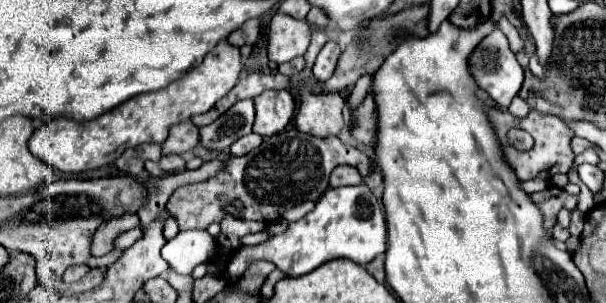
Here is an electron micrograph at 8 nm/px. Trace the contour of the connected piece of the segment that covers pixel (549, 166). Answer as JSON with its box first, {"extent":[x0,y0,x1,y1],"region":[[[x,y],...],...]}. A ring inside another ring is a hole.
{"extent":[489,109,575,181],"region":[[[491,109],[489,111],[489,117],[497,129],[497,135],[503,143],[503,151],[507,155],[507,161],[515,167],[519,179],[527,181],[527,179],[535,179],[535,177],[553,177],[555,173],[567,173],[567,165],[571,167],[573,165],[573,159],[575,159],[575,153],[573,149],[569,147],[571,139],[575,137],[575,133],[567,127],[567,123],[555,115],[543,115],[539,111],[529,111],[527,117],[513,117],[509,111],[499,111],[499,109]],[[511,127],[519,127],[519,129],[525,129],[527,133],[531,133],[531,137],[535,137],[535,145],[531,151],[525,151],[525,153],[515,153],[515,149],[507,143],[505,135]]]}

